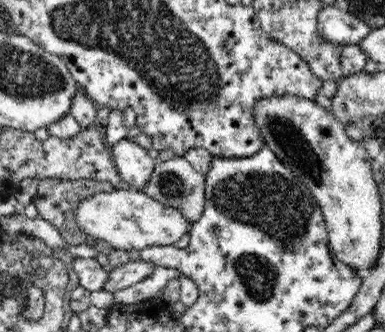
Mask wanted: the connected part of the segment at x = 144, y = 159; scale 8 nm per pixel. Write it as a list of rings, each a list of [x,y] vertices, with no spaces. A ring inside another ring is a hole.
[[[132,138],[121,139],[110,150],[121,179],[129,183],[132,189],[142,191],[154,171],[156,159],[150,157],[148,150]]]

